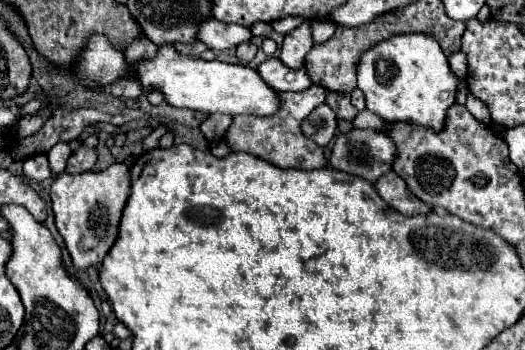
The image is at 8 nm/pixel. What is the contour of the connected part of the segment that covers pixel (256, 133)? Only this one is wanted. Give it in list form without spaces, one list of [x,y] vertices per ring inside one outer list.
[[[310,86],[302,92],[278,92],[280,94],[280,110],[268,118],[260,116],[236,116],[232,120],[232,126],[226,132],[226,140],[230,142],[232,150],[244,150],[250,154],[256,154],[268,162],[272,162],[278,168],[302,168],[302,170],[314,170],[326,166],[324,152],[316,142],[306,138],[300,130],[302,120],[320,104],[326,100],[326,90],[318,86]]]

